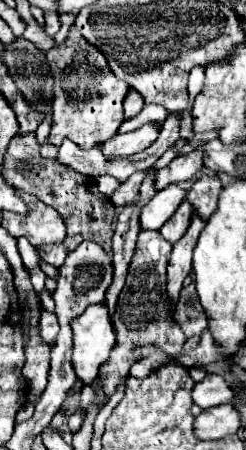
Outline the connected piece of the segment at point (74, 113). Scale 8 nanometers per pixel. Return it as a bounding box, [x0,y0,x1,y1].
[48,32,128,150]

